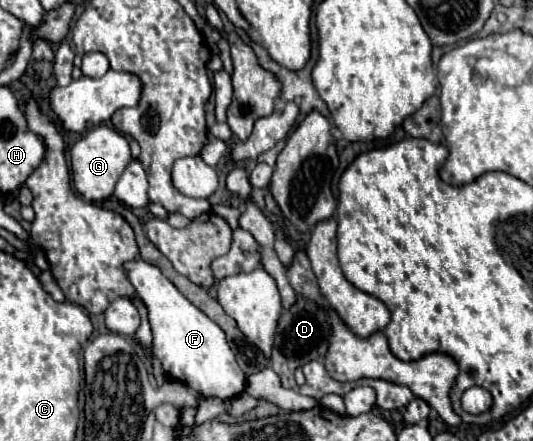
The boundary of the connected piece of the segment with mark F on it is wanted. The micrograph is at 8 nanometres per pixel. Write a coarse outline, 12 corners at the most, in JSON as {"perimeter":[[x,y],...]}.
{"perimeter":[[138,256],[124,262],[148,308],[166,376],[202,398],[242,394],[224,330]]}

